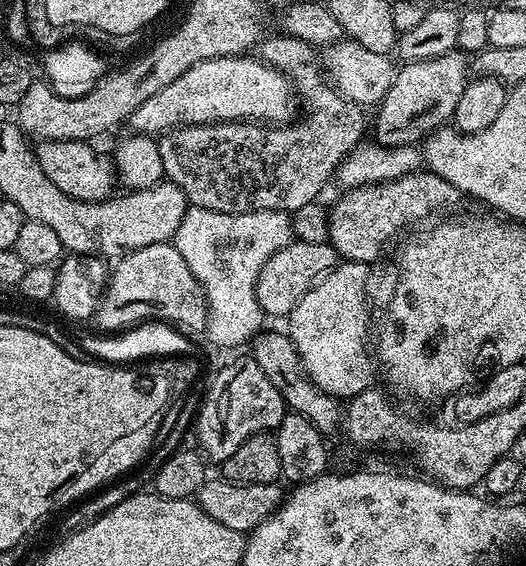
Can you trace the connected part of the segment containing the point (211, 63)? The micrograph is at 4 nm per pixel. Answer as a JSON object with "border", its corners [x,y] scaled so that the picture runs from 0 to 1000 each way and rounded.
{"border":[[[485,99],[409,101],[378,108],[338,133],[331,147],[308,154],[300,168],[285,168],[285,175],[251,200],[247,221],[260,237],[310,239],[346,221],[392,221],[413,214],[540,217],[549,212],[555,164],[559,171],[548,138]]]}

